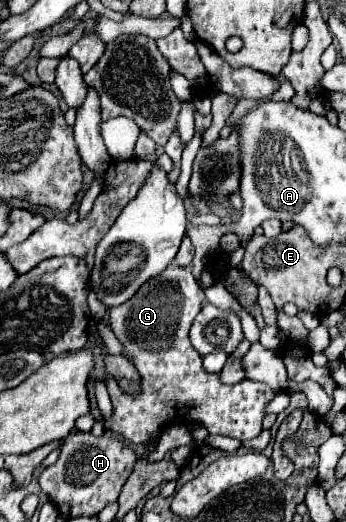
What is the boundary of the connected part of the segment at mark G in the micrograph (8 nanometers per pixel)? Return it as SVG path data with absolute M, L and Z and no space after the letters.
M169 265L161 275L147 281L135 293L135 297L131 297L127 303L111 309L111 329L117 335L117 339L125 345L127 353L133 355L133 363L141 375L143 391L141 391L141 395L131 397L117 387L117 381L111 375L107 375L107 389L111 393L111 403L113 403L113 417L111 417L111 421L105 421L105 429L121 433L127 441L137 443L137 445L153 439L161 427L167 427L173 423L187 423L187 421L199 421L201 425L207 427L207 431L211 435L227 435L227 437L239 439L239 441L253 439L261 433L265 403L271 401L275 395L271 391L271 387L267 387L263 383L249 381L249 379L243 379L235 385L223 385L217 375L209 375L203 371L203 365L201 365L203 359L189 343L189 327L191 327L195 315L199 315L199 311L203 307L203 299L205 299L203 289L195 281L191 269Z

